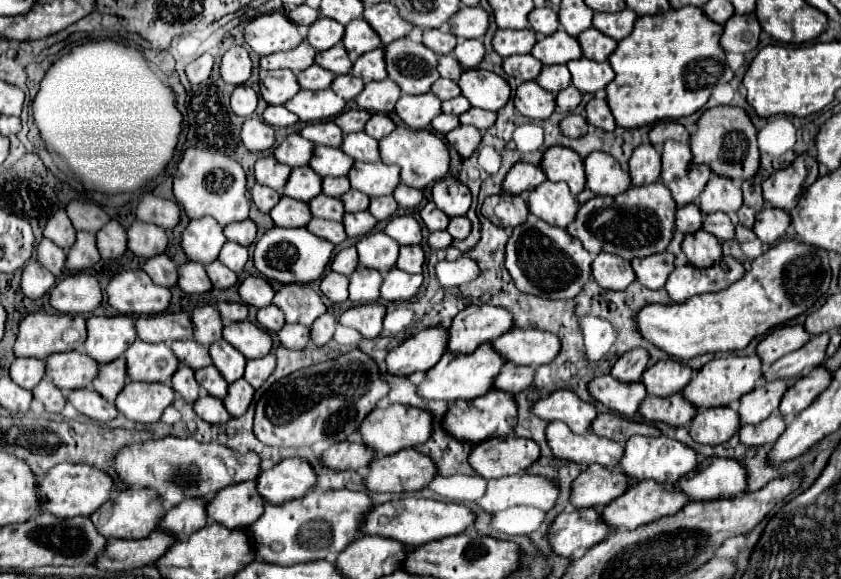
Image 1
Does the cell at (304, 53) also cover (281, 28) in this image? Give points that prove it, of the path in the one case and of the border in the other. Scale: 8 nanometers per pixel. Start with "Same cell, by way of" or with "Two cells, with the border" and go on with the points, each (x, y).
Two cells, with the border (262, 57), (274, 53), (279, 53), (285, 50), (295, 49), (305, 39)

